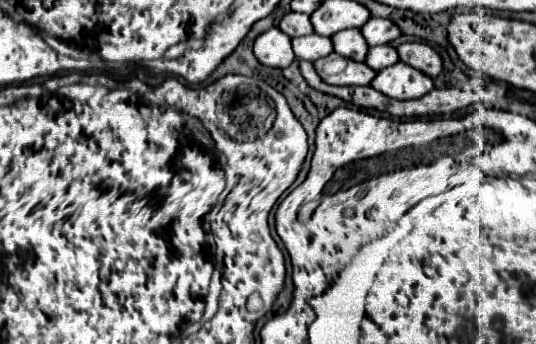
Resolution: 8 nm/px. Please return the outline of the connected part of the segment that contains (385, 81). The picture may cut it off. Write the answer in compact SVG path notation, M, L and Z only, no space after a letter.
M390 65L376 73L374 81L370 83L376 91L384 93L392 99L418 99L434 87L432 79L424 73L418 73L418 69L410 69L410 65Z

